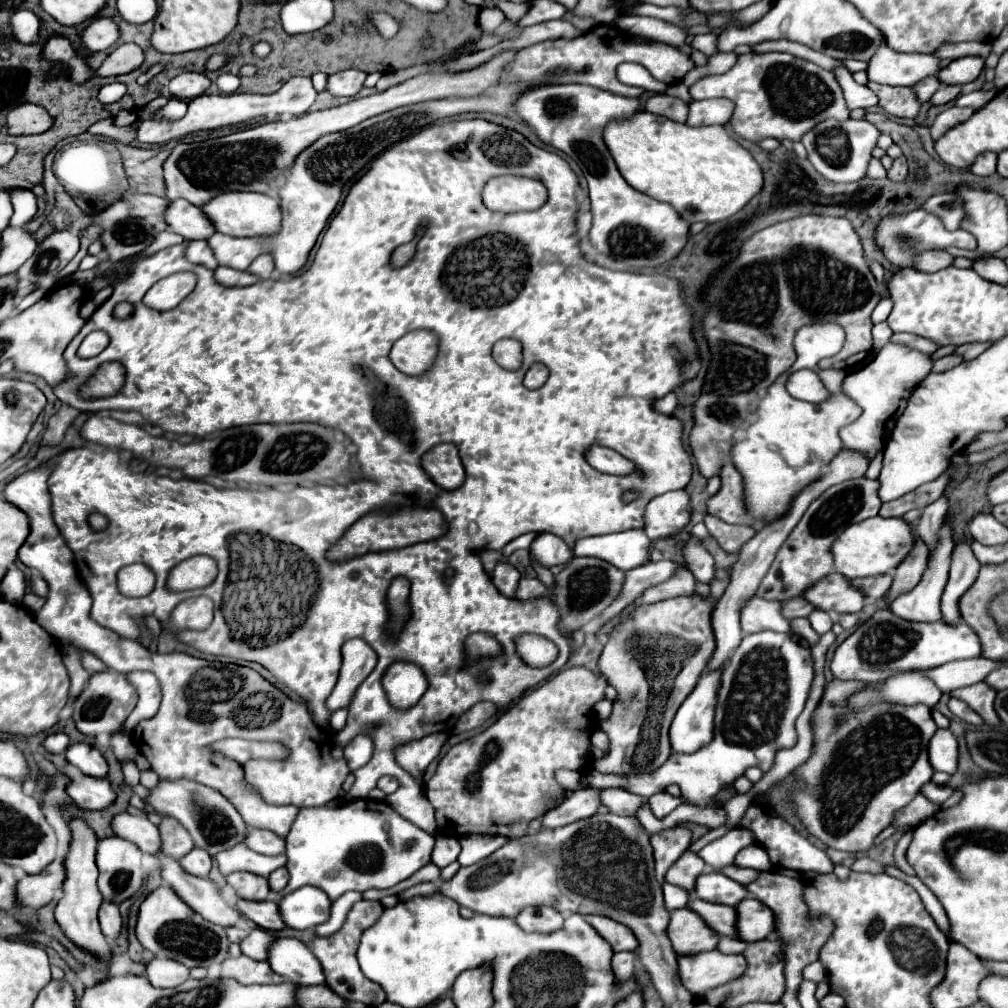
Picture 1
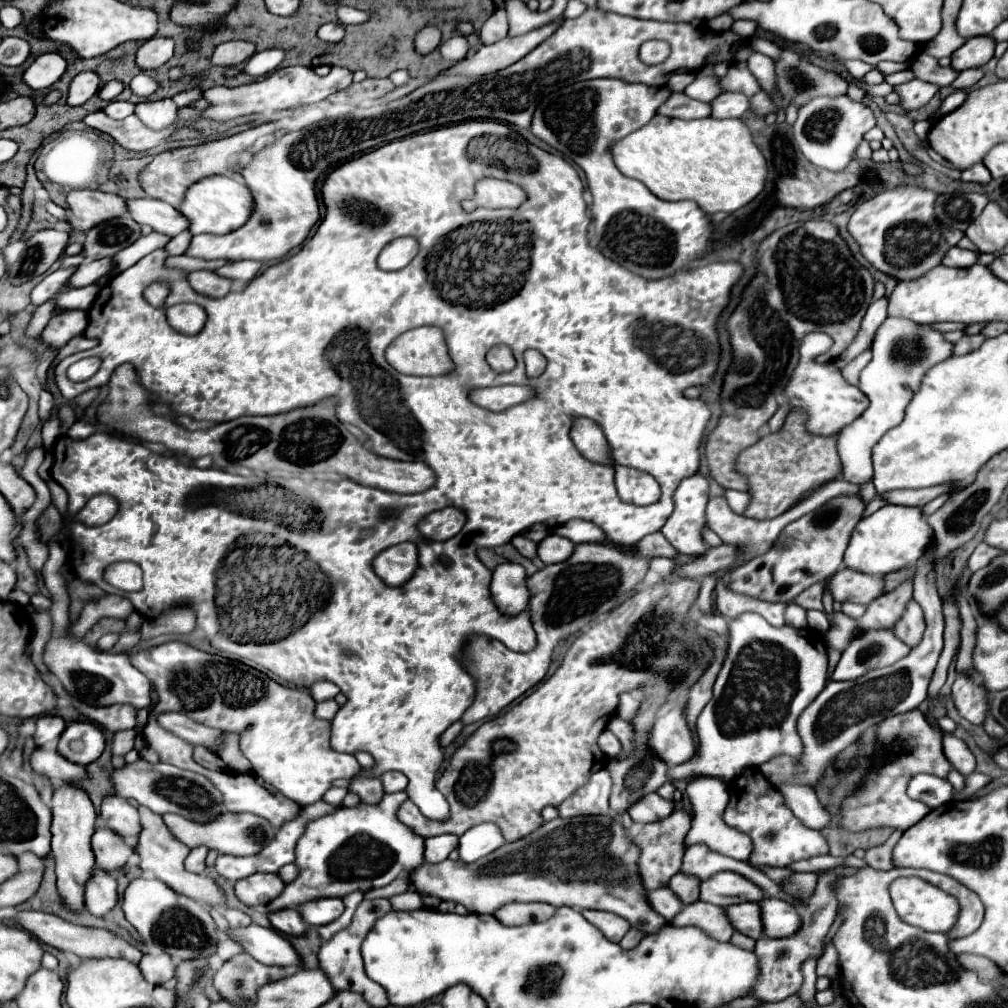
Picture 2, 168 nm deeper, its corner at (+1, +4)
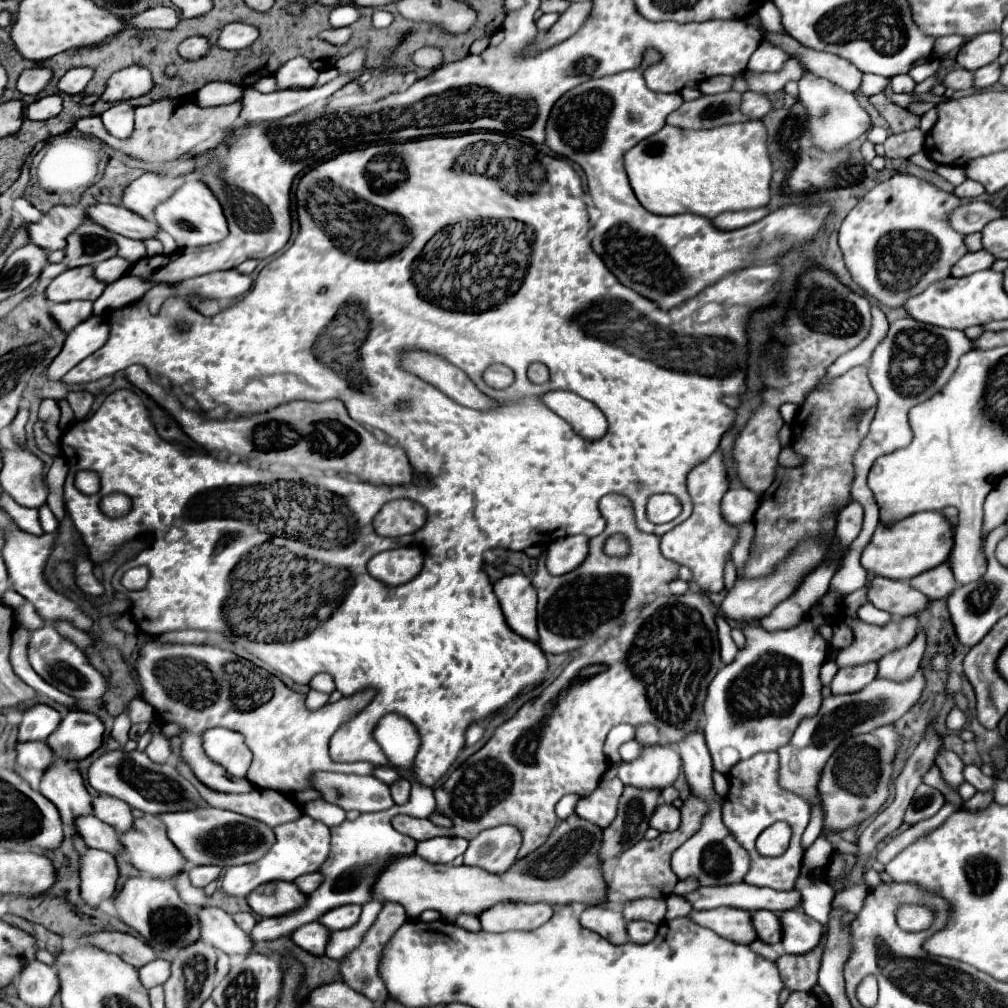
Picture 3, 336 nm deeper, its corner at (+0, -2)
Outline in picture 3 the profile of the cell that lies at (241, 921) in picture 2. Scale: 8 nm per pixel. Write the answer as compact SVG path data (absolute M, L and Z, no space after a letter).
M236 913L236 915L234 915L234 921L236 921L236 925L238 925L242 931L246 931L246 933L250 933L252 927L256 925L256 917L254 917L252 913Z

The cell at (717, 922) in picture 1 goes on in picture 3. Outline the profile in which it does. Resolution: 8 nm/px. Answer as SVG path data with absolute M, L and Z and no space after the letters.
M756 911L754 913L754 927L764 943L776 945L782 939L782 925L780 917L772 911Z

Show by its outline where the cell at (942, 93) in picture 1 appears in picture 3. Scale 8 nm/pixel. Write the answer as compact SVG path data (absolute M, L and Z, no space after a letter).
M994 61L994 63L990 63L990 65L986 65L986 67L980 67L978 71L974 71L976 87L990 87L992 83L996 83L996 81L998 81L1000 71L1002 71L1002 67L1000 67L996 61Z

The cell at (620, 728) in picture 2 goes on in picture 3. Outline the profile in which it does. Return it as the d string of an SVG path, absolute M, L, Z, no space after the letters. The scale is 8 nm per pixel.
M672 745L644 747L640 759L618 763L618 777L624 785L638 789L666 789L670 787L680 773L680 755Z

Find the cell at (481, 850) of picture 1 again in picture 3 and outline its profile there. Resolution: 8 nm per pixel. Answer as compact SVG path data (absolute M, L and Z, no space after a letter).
M510 825L492 827L482 831L470 841L464 853L464 865L480 867L488 873L500 875L514 865L516 853L520 849L520 831Z

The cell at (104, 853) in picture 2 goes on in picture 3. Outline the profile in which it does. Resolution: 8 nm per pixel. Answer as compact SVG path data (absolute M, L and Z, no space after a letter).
M84 815L84 817L76 819L74 829L76 829L76 833L80 835L80 839L88 847L102 849L102 851L108 851L112 855L116 855L118 851L122 851L118 833L112 827L108 827L106 823L102 823L100 819L96 819L94 815Z

